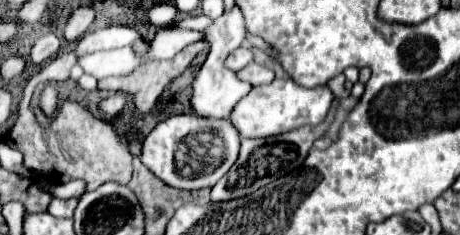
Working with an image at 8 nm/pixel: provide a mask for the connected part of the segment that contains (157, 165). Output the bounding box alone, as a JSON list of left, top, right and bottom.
[141,114,239,190]

